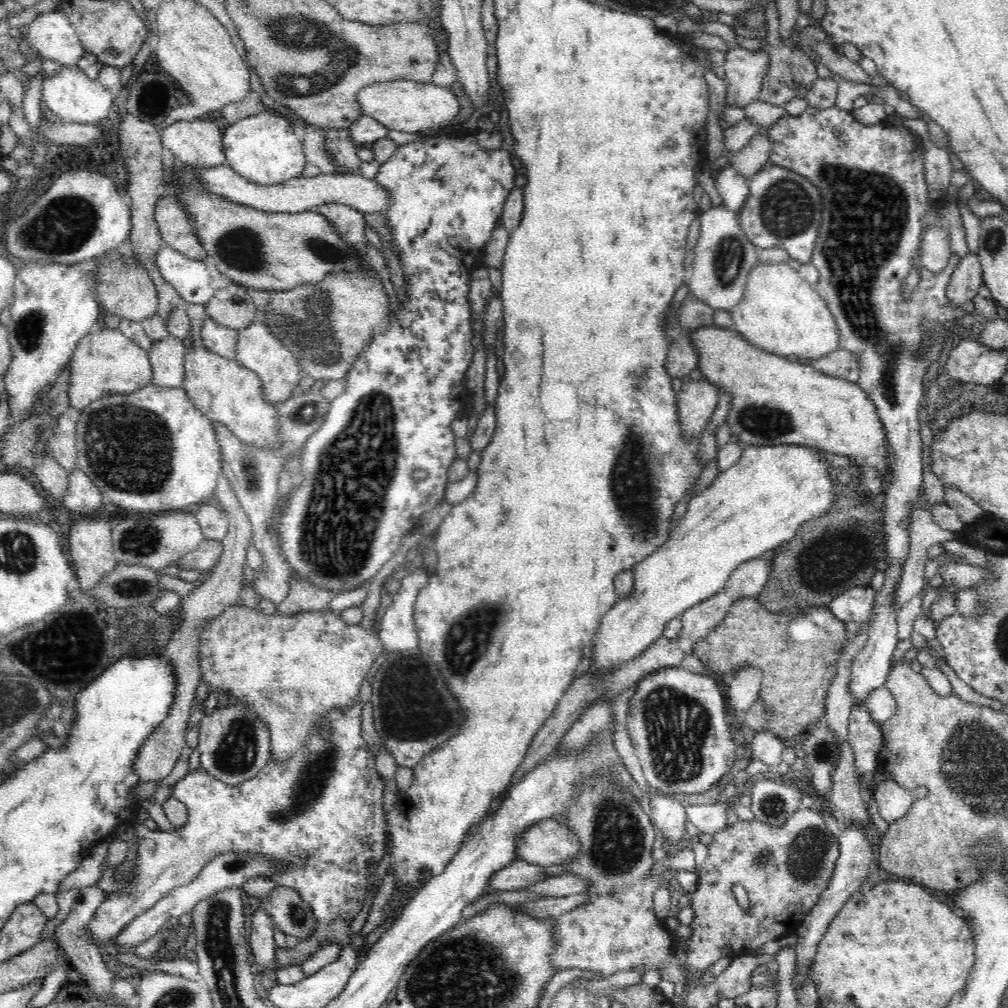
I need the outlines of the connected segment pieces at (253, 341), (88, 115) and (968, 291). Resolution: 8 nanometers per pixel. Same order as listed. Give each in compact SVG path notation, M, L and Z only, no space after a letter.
M255 320L248 328L239 331L236 360L243 368L251 370L262 380L265 400L268 400L271 404L290 399L293 390L296 386L299 386L300 379L303 376L300 359L262 321Z
M63 66L56 75L44 74L42 82L42 101L54 119L68 123L98 123L108 116L114 104L113 96L98 81L92 81L78 66Z
M970 252L956 265L947 286L947 299L951 306L964 306L978 295L982 286L983 270L978 255Z

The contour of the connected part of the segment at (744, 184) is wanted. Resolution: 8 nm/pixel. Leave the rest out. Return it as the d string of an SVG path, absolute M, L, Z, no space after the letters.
M732 164L726 165L714 179L717 192L720 194L722 204L728 210L740 214L744 202L750 194L749 179L745 179Z

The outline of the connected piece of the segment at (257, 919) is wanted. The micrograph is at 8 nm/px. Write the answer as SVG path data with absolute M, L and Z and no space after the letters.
M258 908L253 915L249 949L253 956L253 965L260 971L265 967L274 967L277 949L274 933L277 931L277 926L264 909Z

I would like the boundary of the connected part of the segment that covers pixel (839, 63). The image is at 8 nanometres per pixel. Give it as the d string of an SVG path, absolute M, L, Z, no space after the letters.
M817 41L815 52L821 58L832 73L836 73L846 80L856 82L858 84L864 83L870 85L872 76L868 75L858 62L854 62L846 55L840 55L836 52L836 48L828 43Z

